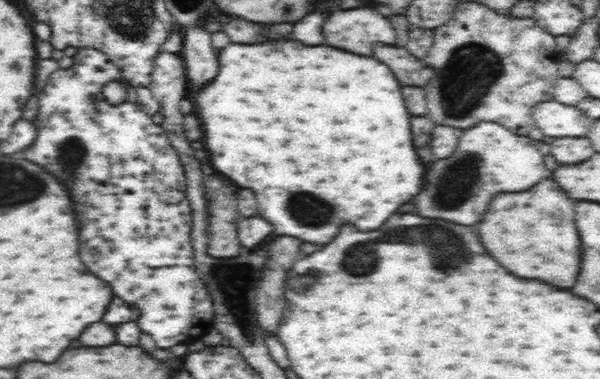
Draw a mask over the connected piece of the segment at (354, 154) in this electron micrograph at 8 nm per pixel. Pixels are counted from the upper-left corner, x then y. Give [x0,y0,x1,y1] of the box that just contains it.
[192,40,424,244]

